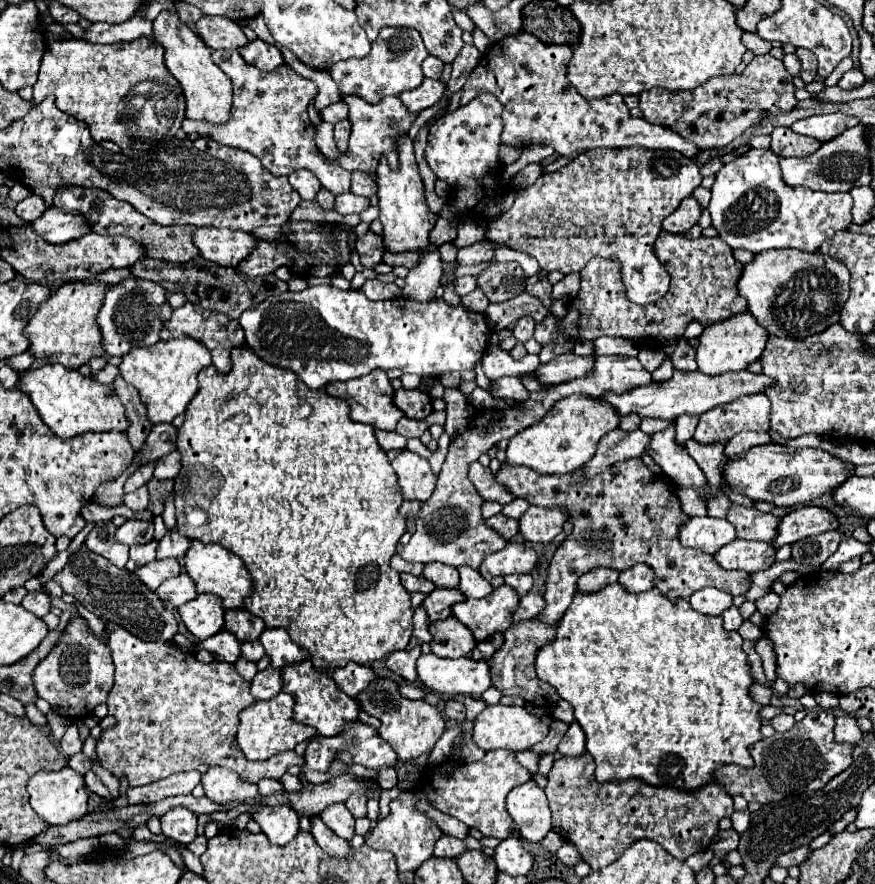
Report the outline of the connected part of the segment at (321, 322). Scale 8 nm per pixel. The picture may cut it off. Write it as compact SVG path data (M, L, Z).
M313 286L301 292L285 292L265 298L261 304L247 308L239 318L245 330L247 346L263 362L291 370L311 390L321 390L335 380L351 380L373 372L375 368L397 368L403 374L417 376L441 376L445 372L473 370L483 358L491 328L483 312L475 312L463 304L451 306L443 298L417 302L409 298L393 300L369 300L363 290L337 290L333 286Z

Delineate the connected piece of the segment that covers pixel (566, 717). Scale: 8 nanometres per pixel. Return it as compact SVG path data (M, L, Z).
M560 699L552 710L552 716L563 722L571 723L574 721L573 707L567 701Z

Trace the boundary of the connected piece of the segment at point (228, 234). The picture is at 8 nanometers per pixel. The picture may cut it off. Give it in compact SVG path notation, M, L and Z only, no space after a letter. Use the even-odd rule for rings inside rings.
M199 228L193 240L197 242L199 254L205 256L205 260L233 268L239 266L257 248L257 236L229 228Z

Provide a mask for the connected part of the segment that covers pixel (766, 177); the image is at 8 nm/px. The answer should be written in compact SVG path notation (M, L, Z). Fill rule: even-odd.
M749 148L715 174L709 212L719 238L731 248L745 248L753 254L771 248L797 248L817 252L837 230L851 224L853 198L847 192L815 192L801 186L787 186L781 178L777 156L771 150Z

